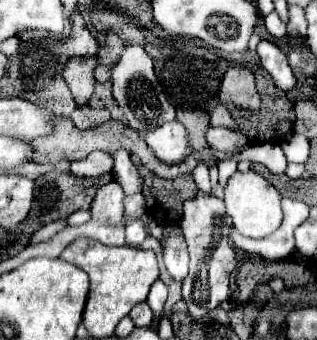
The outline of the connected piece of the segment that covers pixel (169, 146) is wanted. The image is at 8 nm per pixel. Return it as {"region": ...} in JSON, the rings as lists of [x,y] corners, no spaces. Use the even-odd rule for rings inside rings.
{"region":[[[167,122],[151,132],[143,134],[147,146],[155,152],[155,156],[165,164],[179,164],[185,158],[185,150],[189,146],[187,130],[179,122]]]}

